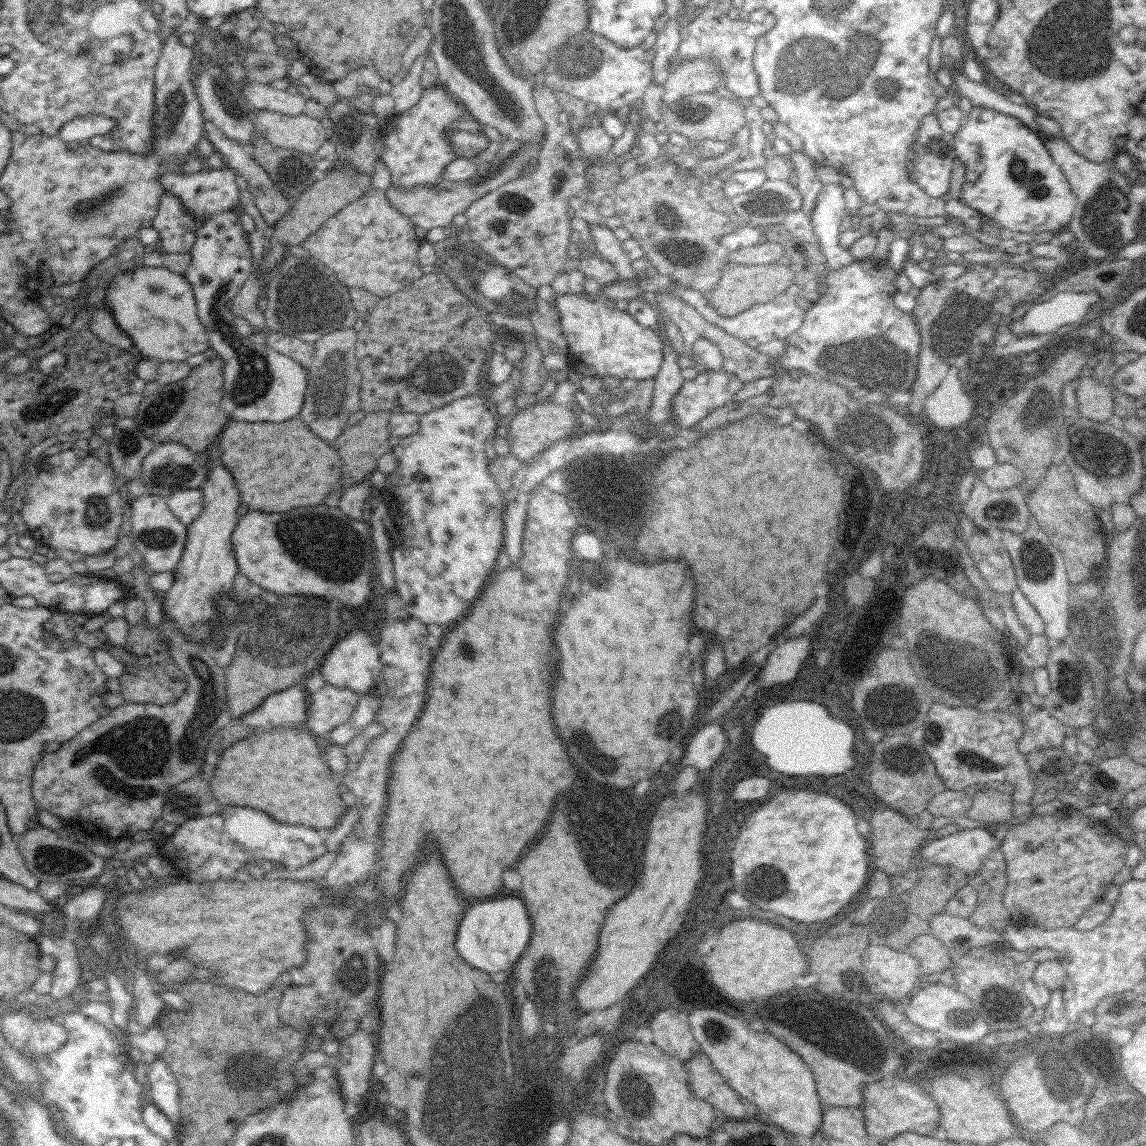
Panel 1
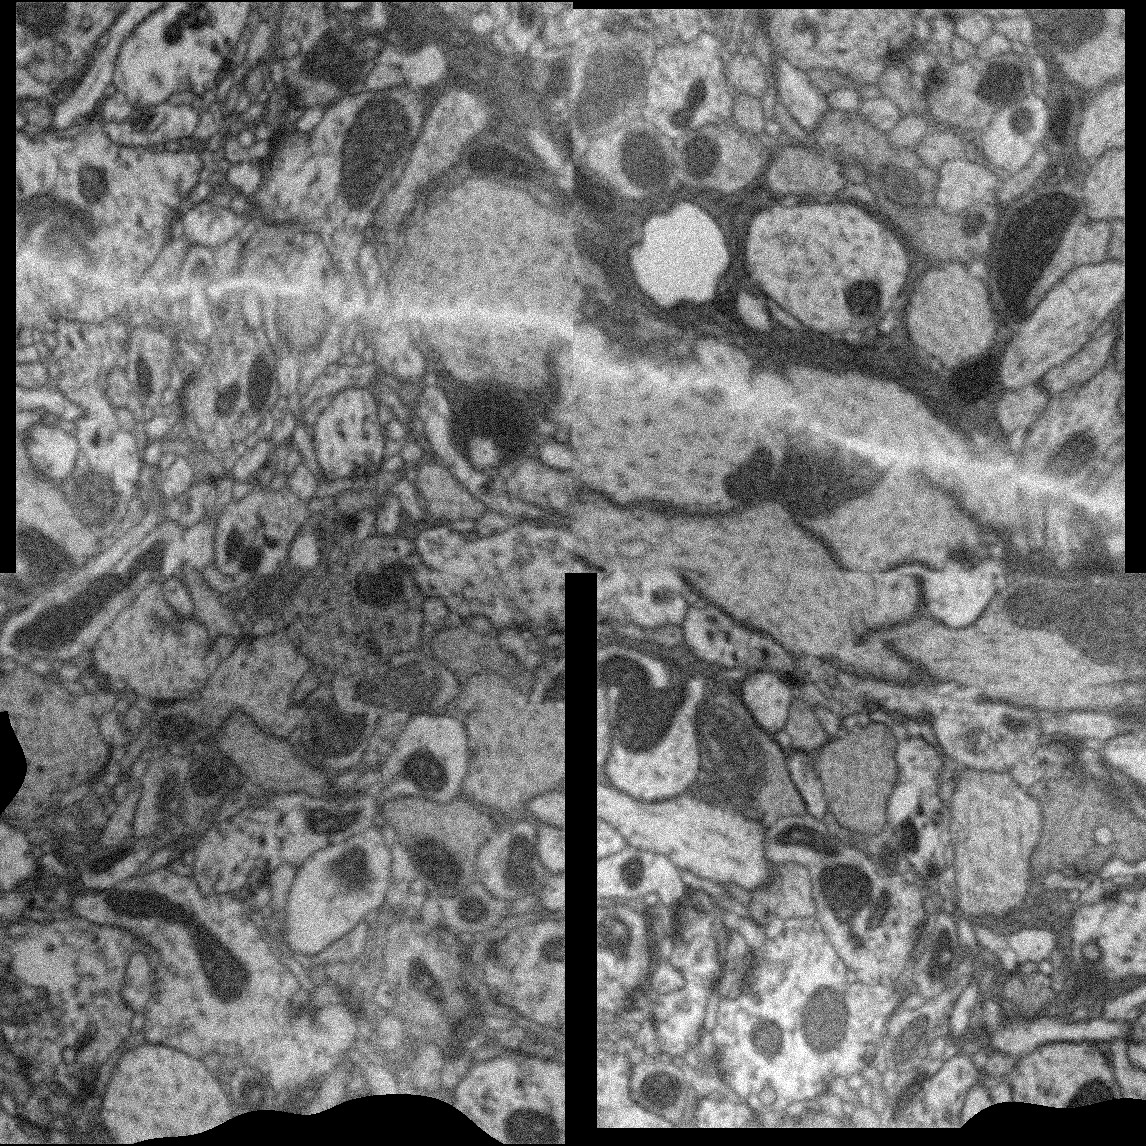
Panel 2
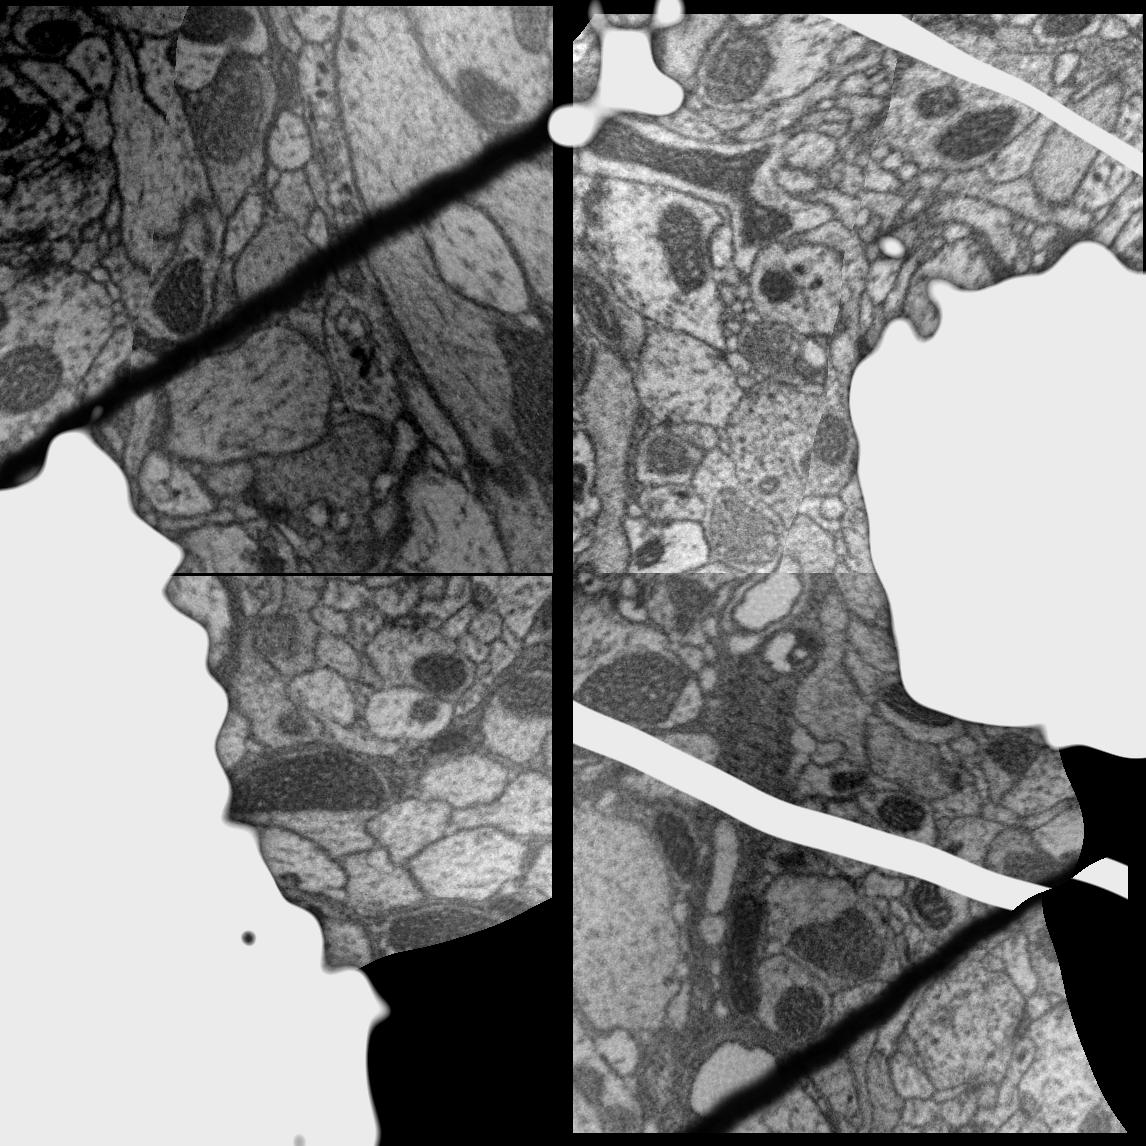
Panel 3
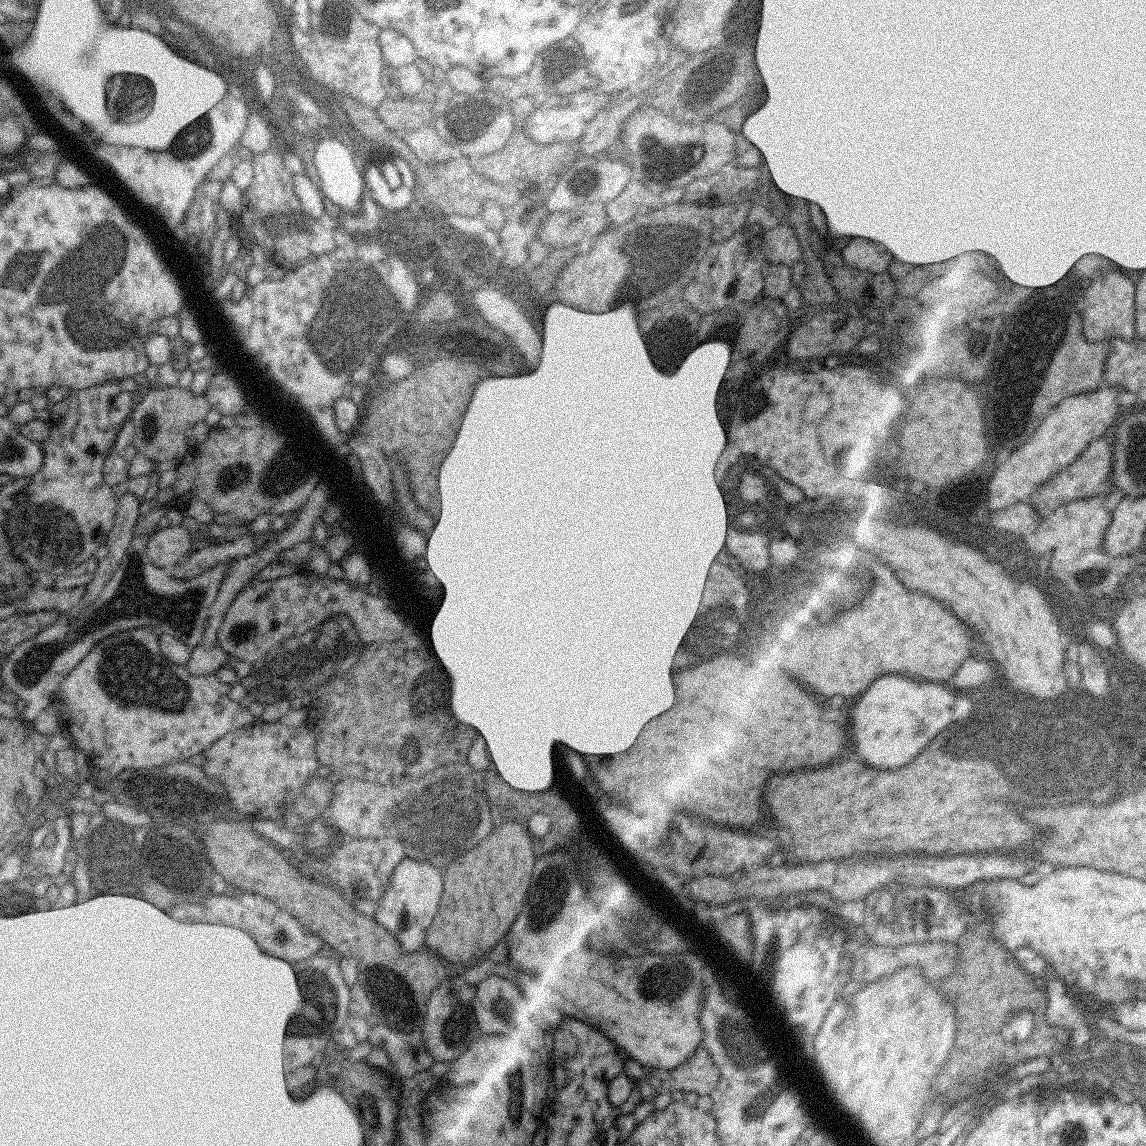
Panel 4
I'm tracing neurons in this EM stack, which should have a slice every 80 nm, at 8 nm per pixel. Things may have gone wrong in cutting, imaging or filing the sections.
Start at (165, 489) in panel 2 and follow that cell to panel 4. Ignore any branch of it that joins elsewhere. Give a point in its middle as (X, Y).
(169, 545)

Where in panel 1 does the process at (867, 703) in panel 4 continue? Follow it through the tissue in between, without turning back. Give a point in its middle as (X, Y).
(496, 935)

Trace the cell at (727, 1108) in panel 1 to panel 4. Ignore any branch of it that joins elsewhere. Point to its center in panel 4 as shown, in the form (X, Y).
(1079, 480)

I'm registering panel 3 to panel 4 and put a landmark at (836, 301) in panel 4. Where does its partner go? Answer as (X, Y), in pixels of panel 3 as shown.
(855, 1073)

